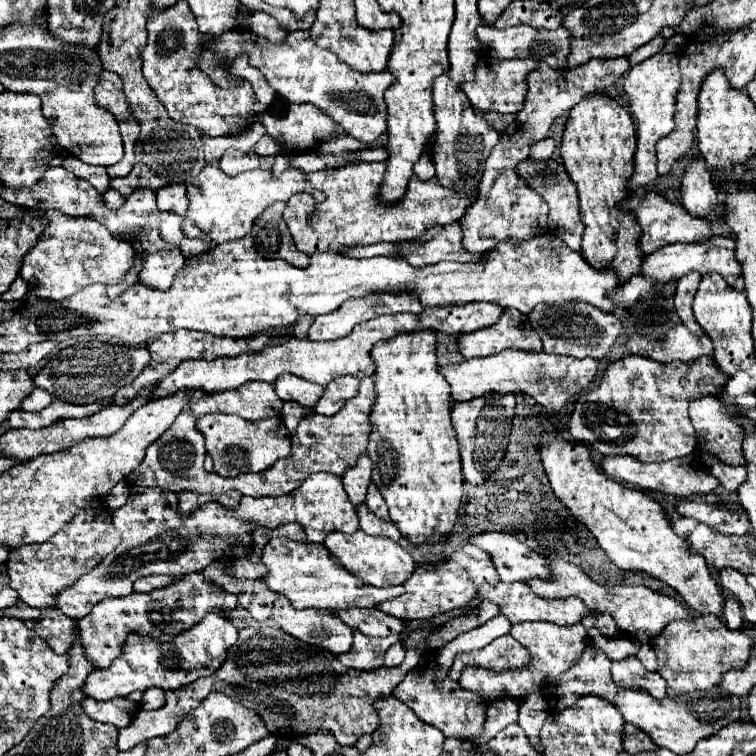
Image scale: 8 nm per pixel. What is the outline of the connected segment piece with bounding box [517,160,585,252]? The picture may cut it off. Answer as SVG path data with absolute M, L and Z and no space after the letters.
M525 160L525 162L521 162L521 166L517 170L521 170L521 176L529 184L529 188L537 190L537 194L541 194L545 198L545 202L549 204L549 232L557 234L571 250L579 252L579 242L581 242L585 226L579 220L577 188L573 186L573 180L569 178L565 166L557 160L549 160L549 162Z

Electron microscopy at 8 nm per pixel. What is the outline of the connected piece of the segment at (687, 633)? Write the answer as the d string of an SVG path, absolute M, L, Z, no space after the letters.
M699 616L693 620L675 620L663 630L663 634L651 638L651 648L657 652L659 658L659 674L667 682L667 696L677 698L681 694L693 690L709 690L721 682L721 676L729 670L739 670L749 662L749 654L753 650L753 638L747 636L743 630L729 630L721 618L715 616Z

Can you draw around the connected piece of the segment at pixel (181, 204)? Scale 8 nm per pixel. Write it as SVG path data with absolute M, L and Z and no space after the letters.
M171 184L157 190L157 206L163 212L175 212L179 216L185 216L189 208L187 190L185 184Z

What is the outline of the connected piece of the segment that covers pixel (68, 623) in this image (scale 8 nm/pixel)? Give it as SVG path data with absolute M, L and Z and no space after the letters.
M47 608L41 610L41 616L35 620L33 626L35 626L35 632L45 642L49 642L49 646L57 654L65 654L73 643L73 619L57 609Z

